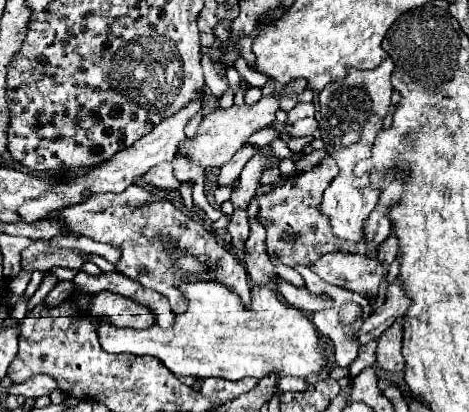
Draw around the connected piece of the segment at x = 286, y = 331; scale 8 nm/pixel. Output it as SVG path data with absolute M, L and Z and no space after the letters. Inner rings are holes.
M192 282L184 284L184 296L190 300L190 306L184 314L176 316L176 324L170 330L162 330L160 326L150 326L148 330L128 330L128 328L114 328L104 318L100 326L100 344L106 352L128 352L128 354L148 354L164 362L168 370L176 376L194 376L194 378L226 378L226 380L240 380L240 378L264 378L270 372L278 376L298 376L304 380L318 378L330 372L328 366L328 340L322 338L308 318L306 312L280 302L274 290L266 286L252 286L252 308L244 310L242 300L230 292L226 286L218 282Z

